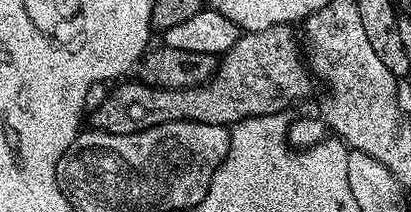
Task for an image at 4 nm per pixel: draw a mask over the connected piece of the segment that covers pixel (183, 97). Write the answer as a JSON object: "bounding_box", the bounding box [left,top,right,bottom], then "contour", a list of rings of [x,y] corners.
{"bounding_box":[90,25,313,134],"contour":[[[286,25],[240,33],[237,44],[218,61],[215,75],[200,86],[166,90],[142,80],[120,81],[110,87],[112,90],[104,96],[103,103],[90,111],[90,125],[110,134],[136,134],[170,122],[200,122],[230,128],[253,116],[290,111],[291,102],[310,96],[313,79],[300,39],[298,42],[291,30],[292,27]]]}

